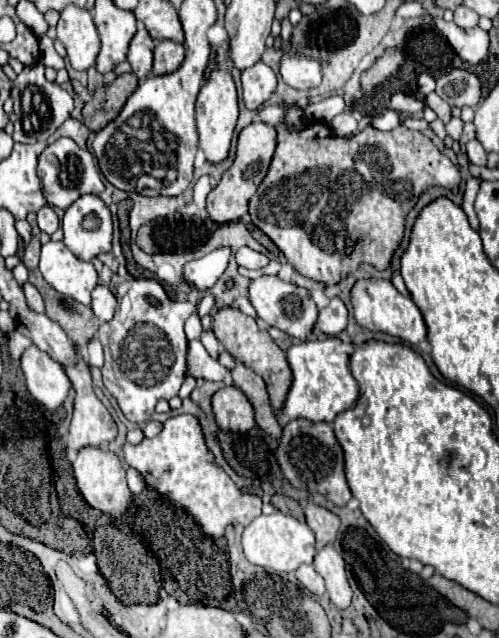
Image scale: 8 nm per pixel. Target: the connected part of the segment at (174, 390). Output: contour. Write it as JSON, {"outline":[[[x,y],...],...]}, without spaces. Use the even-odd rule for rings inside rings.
{"outline":[[[136,278],[122,282],[116,298],[118,308],[114,318],[98,330],[106,354],[106,364],[102,368],[104,386],[116,398],[124,416],[134,424],[142,424],[150,420],[158,400],[170,400],[178,394],[186,378],[188,340],[184,334],[184,322],[196,306],[190,300],[178,302],[168,298],[156,298],[152,304],[144,280]]]}

